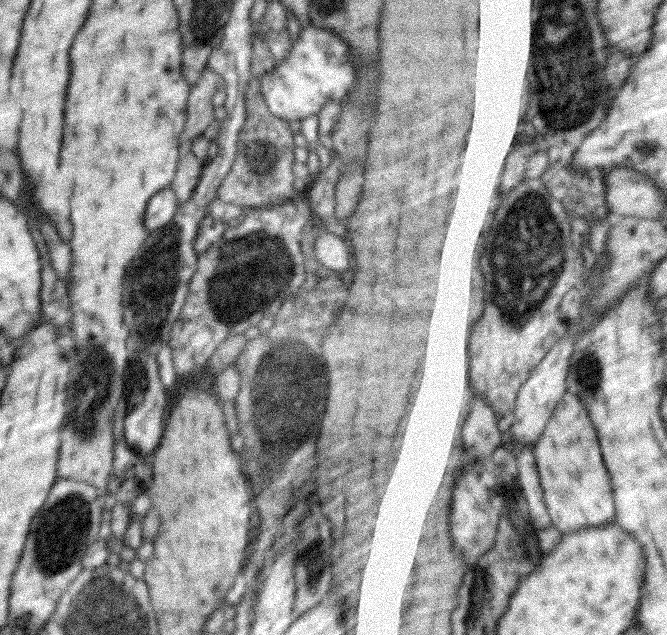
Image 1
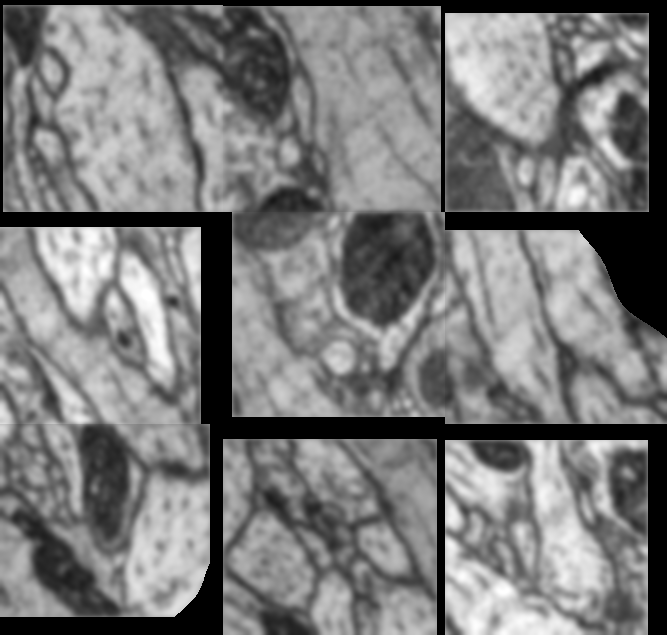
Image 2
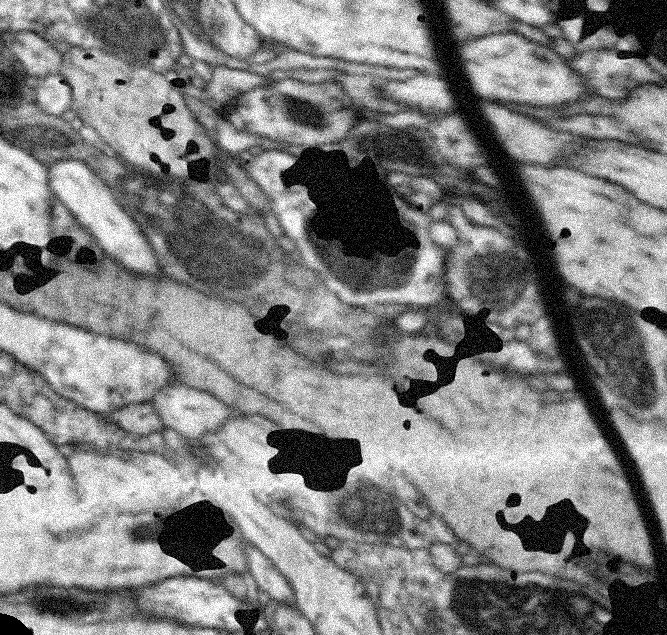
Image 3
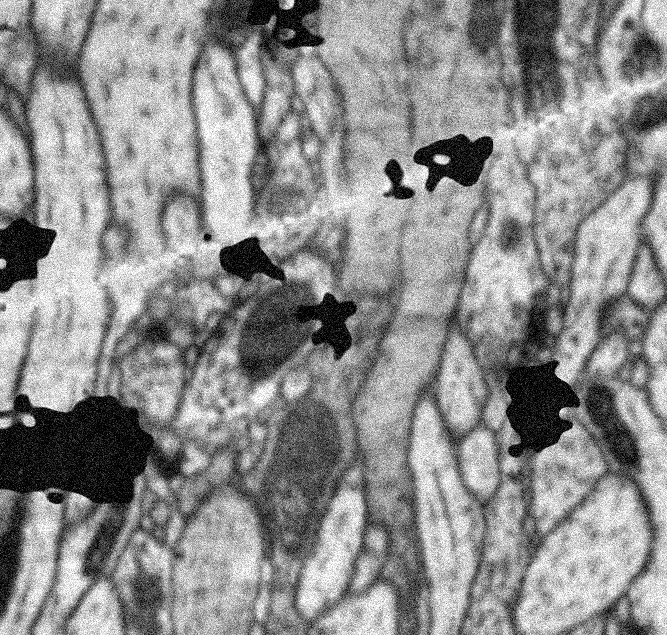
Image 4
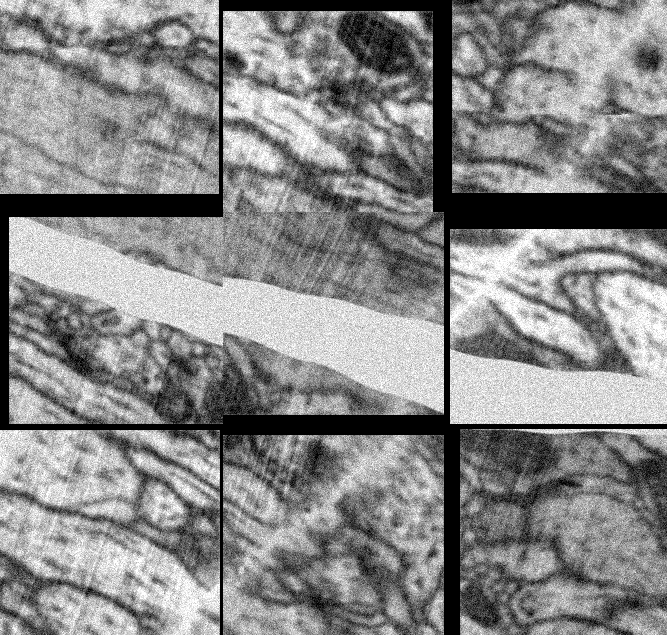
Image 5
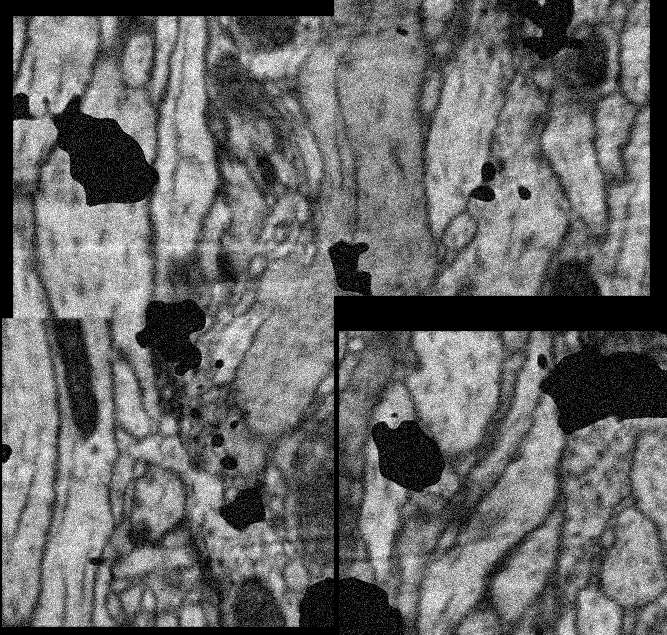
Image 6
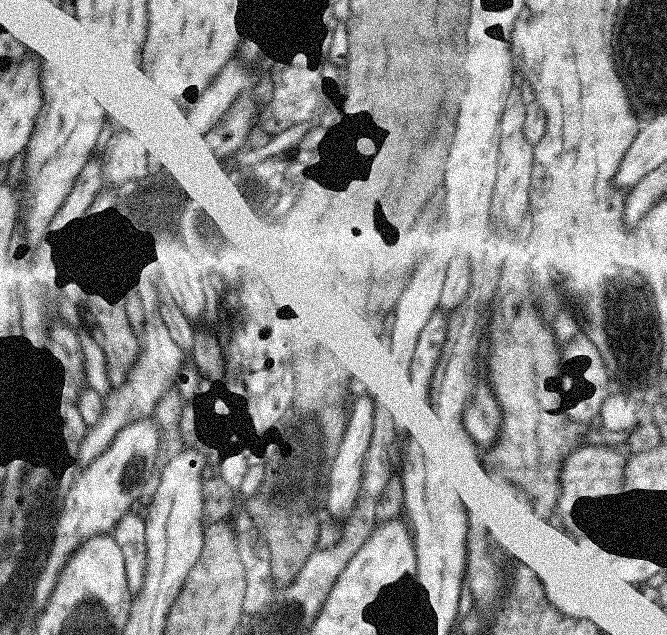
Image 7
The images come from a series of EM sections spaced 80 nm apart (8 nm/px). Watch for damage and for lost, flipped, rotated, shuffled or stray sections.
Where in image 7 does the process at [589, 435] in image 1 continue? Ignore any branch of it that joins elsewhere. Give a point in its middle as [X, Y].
[594, 479]

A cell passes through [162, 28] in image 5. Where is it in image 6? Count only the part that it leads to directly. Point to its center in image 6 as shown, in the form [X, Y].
[461, 231]

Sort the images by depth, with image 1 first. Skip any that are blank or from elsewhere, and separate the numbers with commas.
1, 2, 3, 4, 6, 5, 7

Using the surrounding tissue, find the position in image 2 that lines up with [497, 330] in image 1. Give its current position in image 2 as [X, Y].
[420, 632]

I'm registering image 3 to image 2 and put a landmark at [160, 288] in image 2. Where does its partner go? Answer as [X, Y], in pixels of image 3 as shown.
[85, 163]

